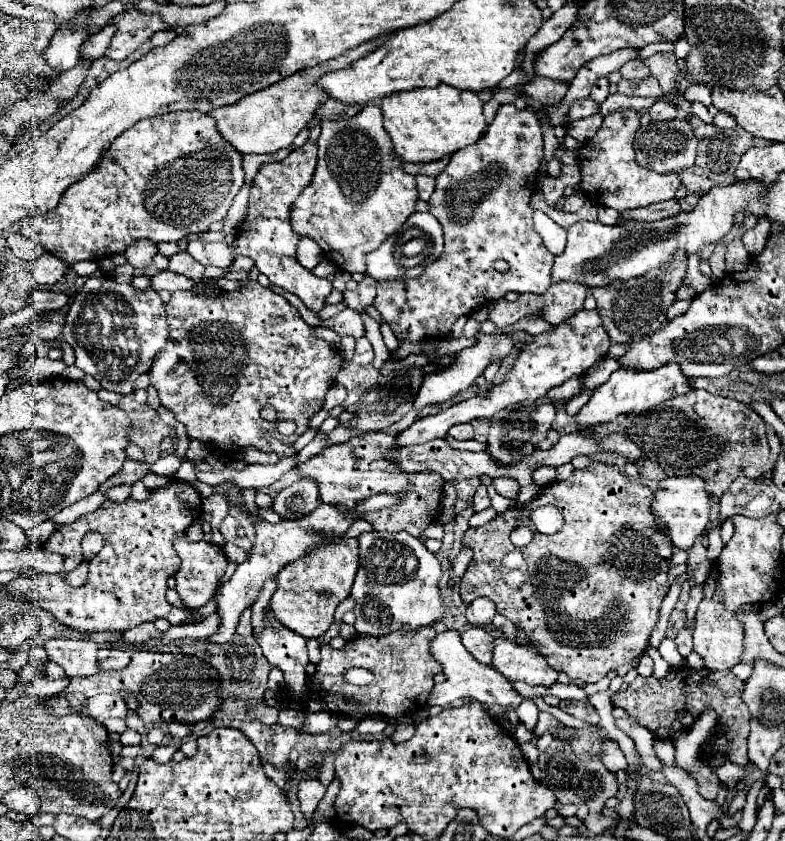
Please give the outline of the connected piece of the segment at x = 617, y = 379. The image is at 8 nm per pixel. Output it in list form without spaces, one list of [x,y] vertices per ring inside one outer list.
[[[667,362],[659,366],[657,370],[637,370],[637,368],[619,368],[617,372],[611,374],[611,378],[597,386],[591,400],[577,412],[577,422],[583,426],[599,424],[599,422],[611,422],[619,414],[629,414],[629,412],[647,412],[653,406],[681,394],[689,394],[693,388],[689,384],[689,378],[683,376],[681,366],[677,362]]]

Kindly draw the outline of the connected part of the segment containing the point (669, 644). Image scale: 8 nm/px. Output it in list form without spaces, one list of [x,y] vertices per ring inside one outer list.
[[[665,638],[665,640],[659,644],[659,652],[661,652],[661,656],[663,656],[671,666],[685,660],[685,658],[677,652],[677,646],[675,646],[675,642],[673,642],[671,638]]]

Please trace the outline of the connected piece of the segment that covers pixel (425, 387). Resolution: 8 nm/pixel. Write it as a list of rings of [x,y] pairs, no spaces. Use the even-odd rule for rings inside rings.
[[[483,334],[481,340],[473,346],[473,348],[465,348],[463,352],[457,354],[455,362],[447,368],[443,368],[443,372],[431,372],[429,376],[423,378],[423,384],[419,388],[419,394],[415,398],[415,410],[421,412],[425,406],[431,406],[431,404],[443,404],[447,400],[451,400],[457,392],[469,388],[475,384],[475,378],[479,374],[483,374],[485,366],[493,360],[503,360],[505,356],[509,356],[509,352],[513,350],[513,342],[507,334],[501,334],[501,336],[495,336],[495,334]]]

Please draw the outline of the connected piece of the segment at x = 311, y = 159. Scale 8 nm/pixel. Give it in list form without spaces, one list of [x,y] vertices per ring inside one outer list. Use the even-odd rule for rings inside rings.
[[[305,142],[301,148],[293,148],[291,154],[281,162],[265,164],[253,180],[249,208],[241,224],[241,230],[235,238],[235,246],[227,246],[225,242],[196,240],[188,243],[187,252],[203,266],[219,266],[219,268],[231,266],[231,260],[235,256],[249,256],[251,260],[255,260],[259,272],[265,274],[273,286],[279,286],[285,292],[299,296],[307,306],[307,310],[319,314],[325,306],[325,296],[333,290],[331,282],[313,276],[297,262],[295,250],[299,238],[297,234],[293,234],[289,226],[289,206],[293,198],[297,198],[297,194],[301,194],[301,190],[311,182],[315,164],[317,164],[317,144],[311,142]]]

